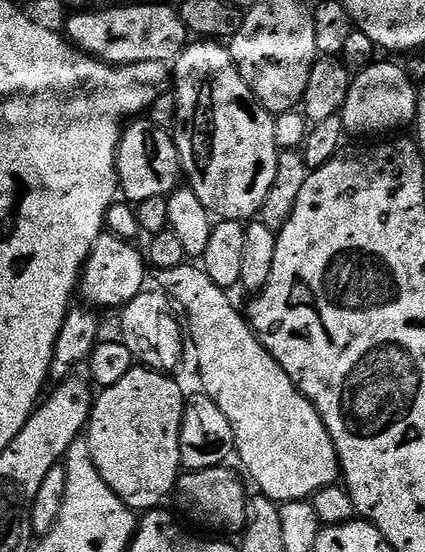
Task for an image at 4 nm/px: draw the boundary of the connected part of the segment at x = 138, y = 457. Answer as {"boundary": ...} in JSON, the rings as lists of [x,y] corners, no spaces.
{"boundary":[[[134,366],[114,386],[103,389],[95,397],[92,414],[88,418],[86,439],[90,455],[102,482],[110,486],[125,506],[137,514],[150,512],[161,507],[164,499],[173,495],[176,483],[182,475],[180,462],[180,427],[186,392],[172,381],[171,375],[155,372],[143,366]]]}

